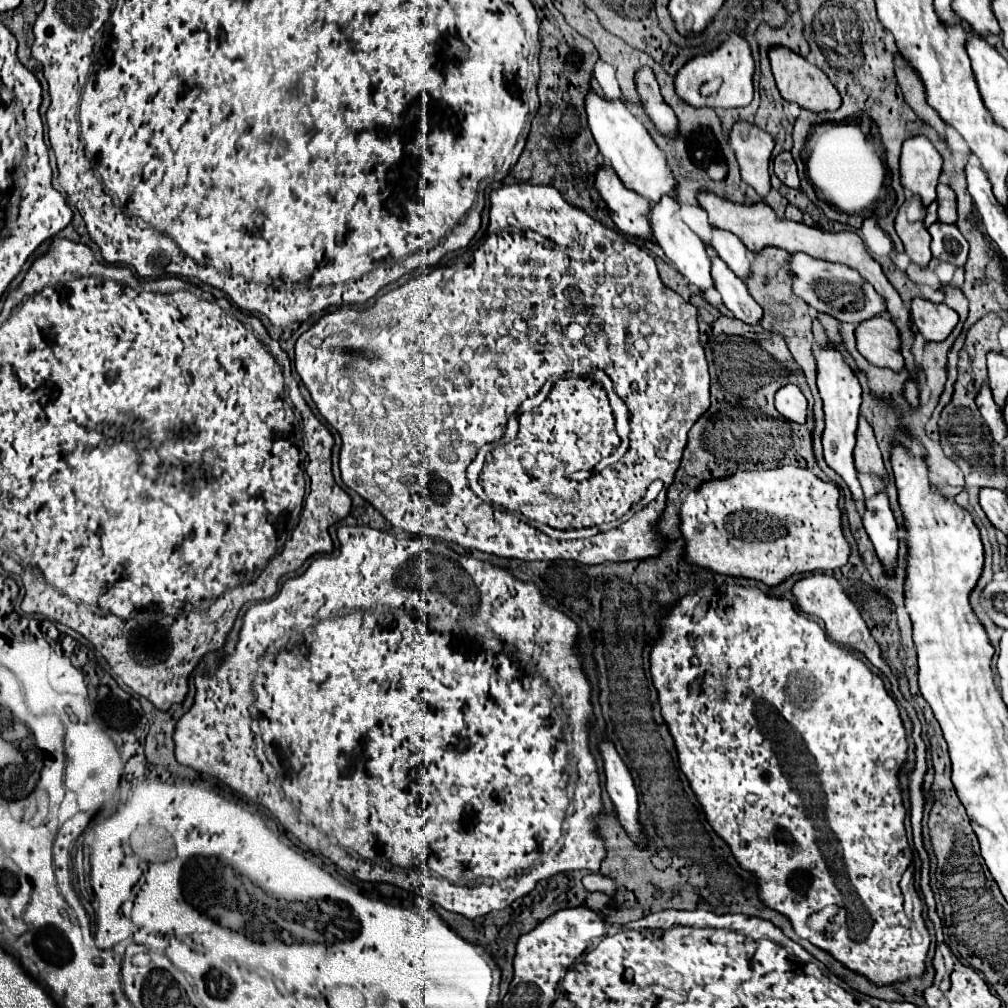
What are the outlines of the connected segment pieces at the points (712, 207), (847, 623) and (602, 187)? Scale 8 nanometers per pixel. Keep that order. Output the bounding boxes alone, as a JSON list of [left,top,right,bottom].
[[697,191,921,375],[793,573,891,677],[597,167,655,241]]

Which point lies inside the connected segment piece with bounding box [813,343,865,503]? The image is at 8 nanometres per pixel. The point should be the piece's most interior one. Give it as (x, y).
(841, 393)

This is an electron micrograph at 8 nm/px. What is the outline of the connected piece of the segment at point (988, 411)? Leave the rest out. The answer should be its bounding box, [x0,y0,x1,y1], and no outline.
[975,383,1007,443]

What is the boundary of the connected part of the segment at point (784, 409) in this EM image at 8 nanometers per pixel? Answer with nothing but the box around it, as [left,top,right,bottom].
[775,385,807,425]

